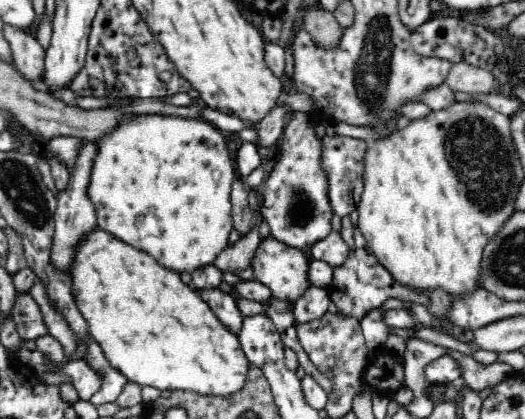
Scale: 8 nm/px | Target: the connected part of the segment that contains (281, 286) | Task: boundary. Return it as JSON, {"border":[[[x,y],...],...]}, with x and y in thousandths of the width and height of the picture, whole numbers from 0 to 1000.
{"border":[[[510,561],[495,575],[482,613],[478,616],[478,640],[486,663],[499,678],[510,683],[516,702],[533,716],[556,718],[564,716],[594,683],[589,678],[585,661],[587,628],[590,616],[585,601],[549,587],[545,580]]]}

